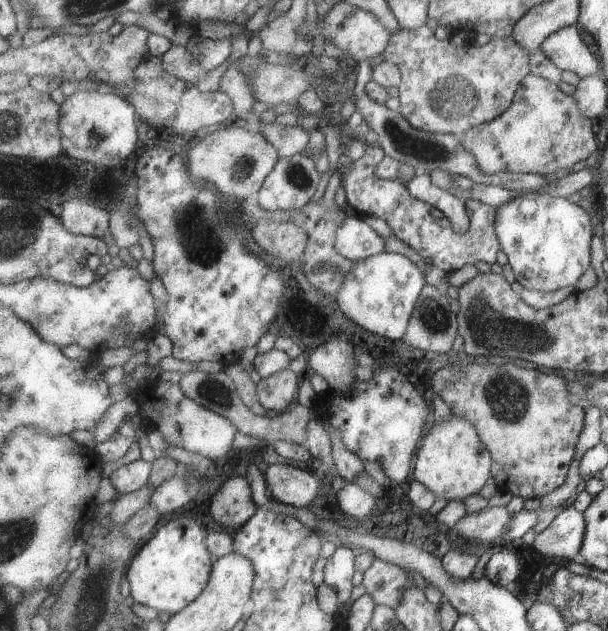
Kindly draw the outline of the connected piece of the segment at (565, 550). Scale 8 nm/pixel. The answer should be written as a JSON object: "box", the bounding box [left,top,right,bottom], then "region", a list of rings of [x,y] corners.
{"box":[531,507,585,562],"region":[[[569,507],[534,538],[531,547],[553,562],[577,561],[585,538],[584,512]]]}

